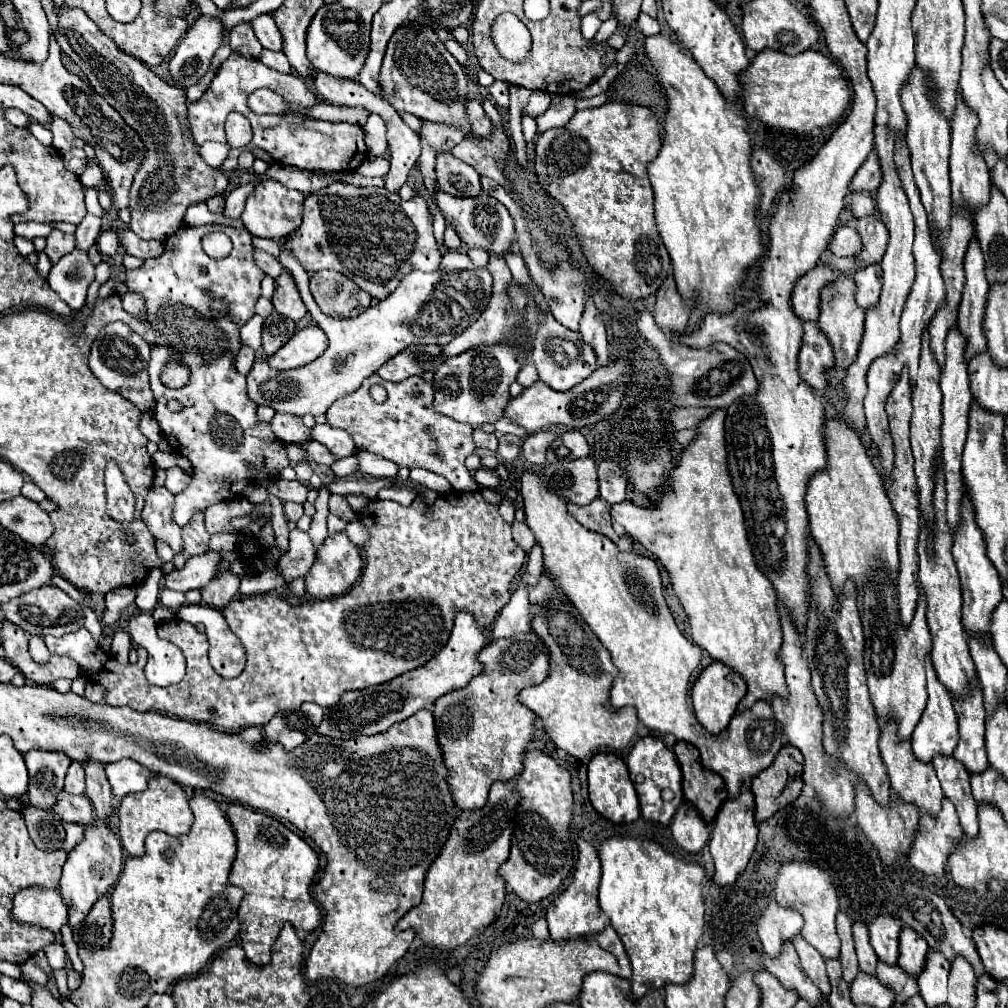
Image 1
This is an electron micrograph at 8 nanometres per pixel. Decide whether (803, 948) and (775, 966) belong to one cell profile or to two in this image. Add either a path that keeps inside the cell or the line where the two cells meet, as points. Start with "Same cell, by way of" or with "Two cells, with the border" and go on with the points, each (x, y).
Two cells, with the border (792, 941), (804, 972), (818, 986), (826, 998)

